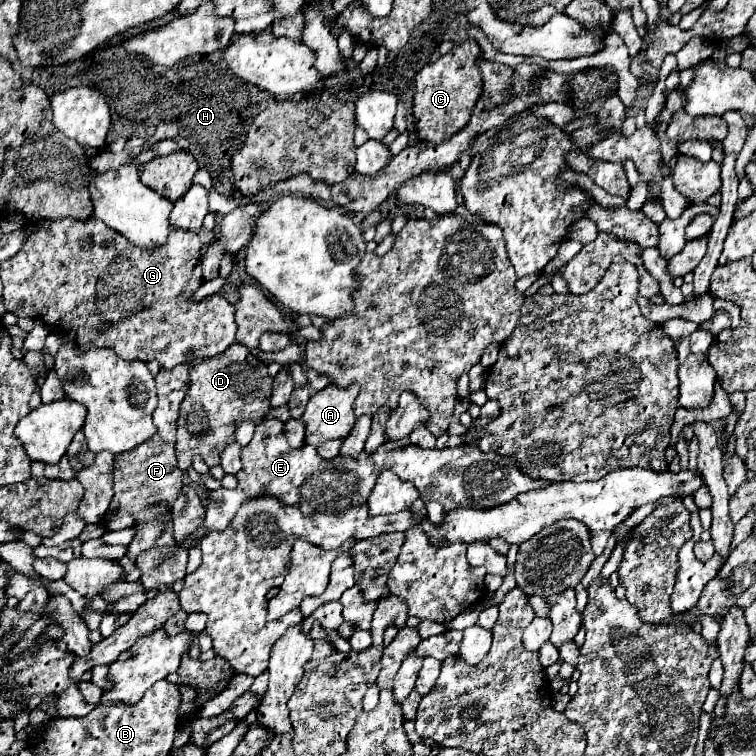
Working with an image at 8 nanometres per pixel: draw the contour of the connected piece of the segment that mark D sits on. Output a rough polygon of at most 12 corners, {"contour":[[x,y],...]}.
{"contour":[[233,342],[191,366],[177,466],[219,464],[235,418],[269,412],[267,366]]}

